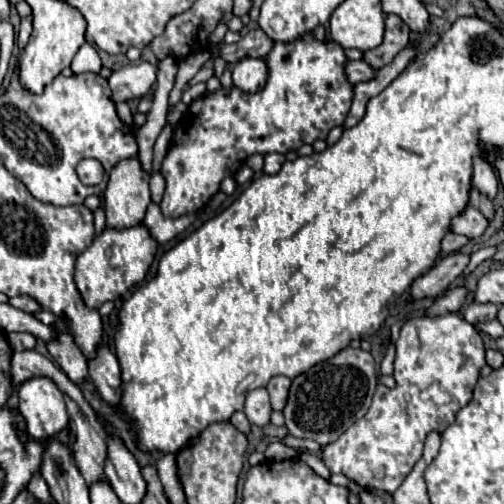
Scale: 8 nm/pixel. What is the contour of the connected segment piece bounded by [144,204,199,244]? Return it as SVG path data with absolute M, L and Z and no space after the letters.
M150 204L144 224L148 226L150 234L164 244L184 232L196 219L199 212L193 212L178 218L168 218L162 214L158 204Z

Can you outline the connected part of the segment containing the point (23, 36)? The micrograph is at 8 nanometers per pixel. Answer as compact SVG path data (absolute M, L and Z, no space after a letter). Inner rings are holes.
M29 15L21 19L18 38L17 38L17 45L20 48L24 48L28 43L28 40L33 30L32 20L33 20L32 15Z

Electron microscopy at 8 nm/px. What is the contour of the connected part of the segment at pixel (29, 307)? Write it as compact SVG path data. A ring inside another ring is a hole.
M14 296L12 300L10 300L10 304L14 306L14 308L20 308L20 310L24 310L24 312L42 312L42 306L40 306L40 302L36 302L34 298L30 298L30 296Z

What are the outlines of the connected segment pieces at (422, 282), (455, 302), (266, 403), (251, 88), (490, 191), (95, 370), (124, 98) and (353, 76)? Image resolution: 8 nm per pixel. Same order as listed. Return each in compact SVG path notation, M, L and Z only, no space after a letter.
M454 252L444 256L426 274L422 274L412 282L412 298L438 296L464 272L468 262L470 262L470 254L464 252Z
M460 286L460 288L456 288L456 290L450 290L446 296L442 296L440 300L436 300L426 314L428 314L428 316L436 316L436 314L456 312L456 310L462 306L464 298L466 298L466 288Z
M264 388L252 390L246 396L246 406L244 406L244 414L248 416L250 424L254 426L268 426L270 424L270 414L272 414L272 406L270 406L270 396Z
M242 58L236 62L232 70L234 86L240 88L242 92L258 92L260 88L264 88L266 76L268 76L268 68L258 58Z
M474 156L474 178L472 178L472 182L482 194L488 194L490 198L496 196L498 178L494 174L494 168L482 156Z
M98 344L96 346L96 354L94 358L88 360L88 380L92 380L92 384L98 388L100 396L110 404L116 406L120 400L120 366L118 366L118 358L114 356L114 352L104 346Z
M150 62L128 64L118 68L108 78L114 102L128 102L144 98L156 82L156 68Z
M352 60L348 66L346 66L346 74L348 74L348 80L352 84L358 84L358 82L368 82L376 76L376 70L364 62L364 60Z

